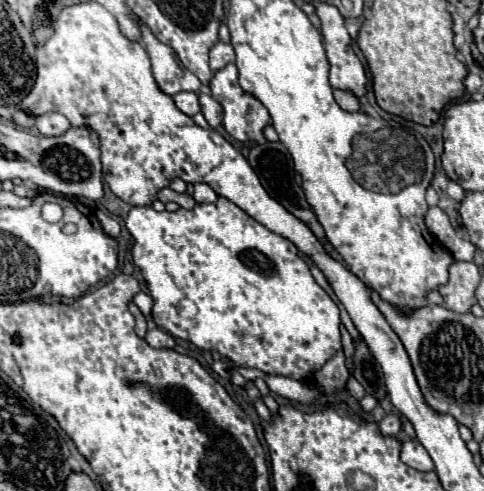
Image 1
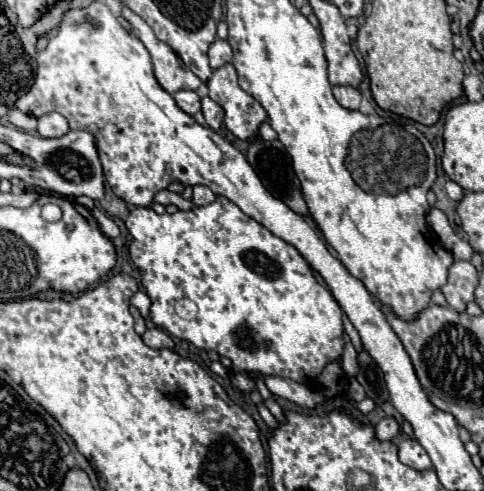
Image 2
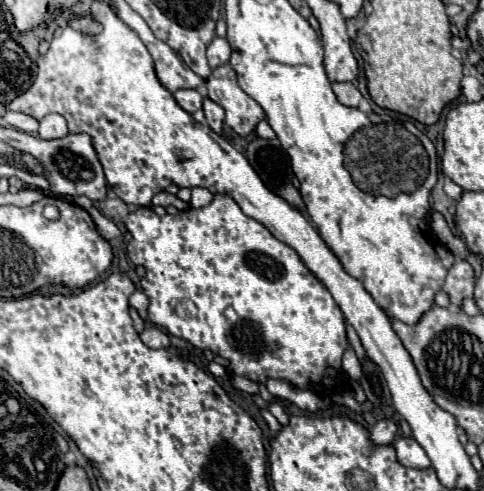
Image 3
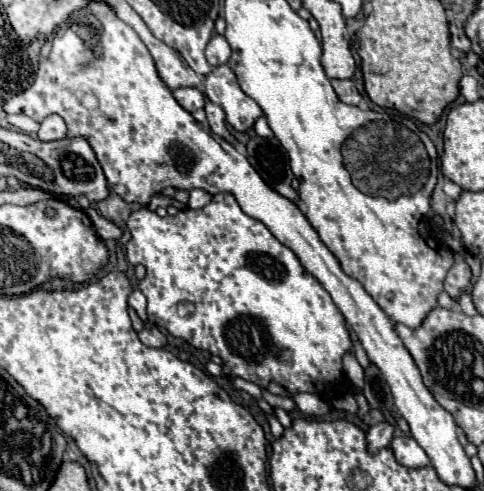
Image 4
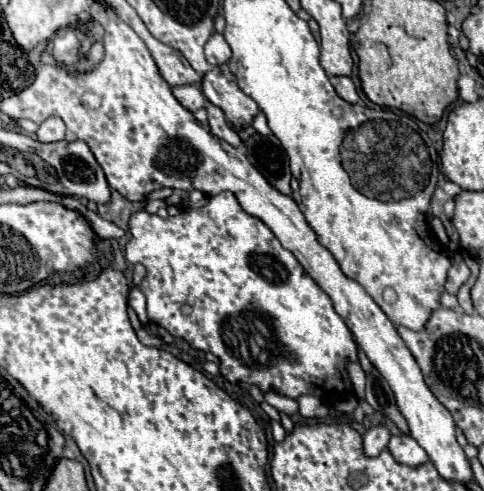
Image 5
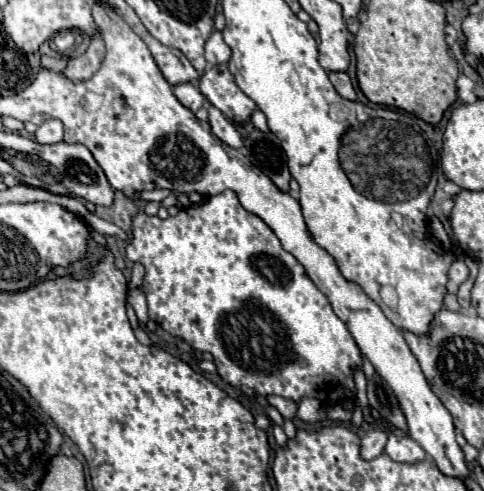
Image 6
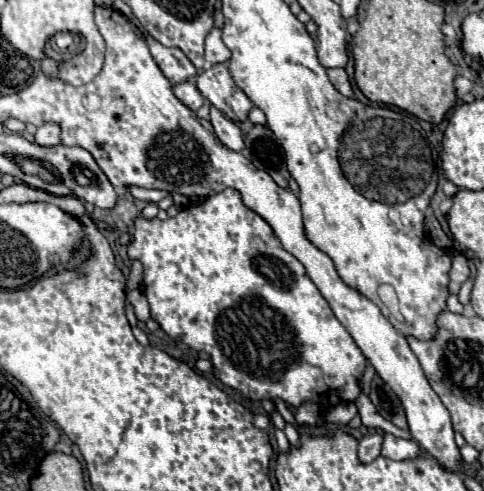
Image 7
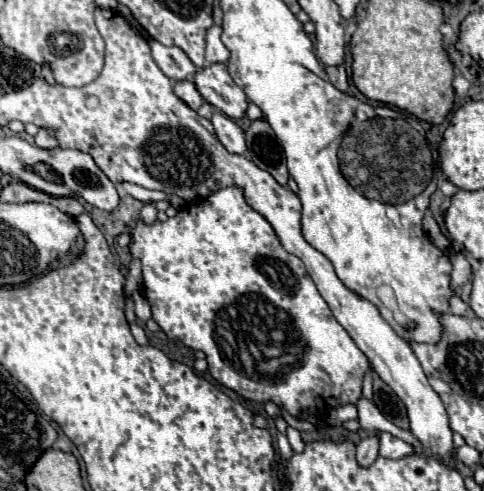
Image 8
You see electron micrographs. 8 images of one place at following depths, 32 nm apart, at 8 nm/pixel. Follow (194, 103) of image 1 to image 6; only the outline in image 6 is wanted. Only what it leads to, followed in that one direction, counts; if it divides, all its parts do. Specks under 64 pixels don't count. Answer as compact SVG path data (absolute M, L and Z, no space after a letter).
M194 82L174 86L174 96L176 96L186 108L190 108L192 112L196 112L196 110L204 104L204 96L202 96L202 92L198 90L198 86L196 86Z

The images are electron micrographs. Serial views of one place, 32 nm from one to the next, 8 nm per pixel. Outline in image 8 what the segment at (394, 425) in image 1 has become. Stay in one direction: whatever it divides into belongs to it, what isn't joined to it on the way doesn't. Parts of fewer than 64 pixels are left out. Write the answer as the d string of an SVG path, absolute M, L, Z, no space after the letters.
M370 436L360 440L360 444L356 446L356 460L362 468L372 466L372 462L378 458L378 436Z

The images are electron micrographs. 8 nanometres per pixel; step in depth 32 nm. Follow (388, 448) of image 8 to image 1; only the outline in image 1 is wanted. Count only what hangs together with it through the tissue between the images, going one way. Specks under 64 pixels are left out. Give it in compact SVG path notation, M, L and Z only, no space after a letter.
M402 440L402 450L400 450L400 460L408 464L414 470L428 472L434 470L432 458L428 456L426 448L418 440Z

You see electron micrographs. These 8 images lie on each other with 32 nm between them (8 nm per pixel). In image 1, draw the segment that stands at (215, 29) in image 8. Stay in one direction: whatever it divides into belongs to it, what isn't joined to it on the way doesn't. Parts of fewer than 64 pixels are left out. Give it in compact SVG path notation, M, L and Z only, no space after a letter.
M216 42L210 48L210 68L216 72L216 70L224 68L230 62L234 62L234 50L232 50L232 46L226 44L226 42Z

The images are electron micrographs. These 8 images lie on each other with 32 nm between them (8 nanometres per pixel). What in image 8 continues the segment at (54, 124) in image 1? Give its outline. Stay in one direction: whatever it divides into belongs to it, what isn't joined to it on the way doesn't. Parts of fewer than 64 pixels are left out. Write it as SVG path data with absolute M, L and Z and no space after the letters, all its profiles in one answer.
M40 128L40 132L36 134L34 140L36 140L36 146L38 146L38 148L48 148L48 150L52 150L52 148L58 146L56 136L54 136L50 130L46 130L46 128Z

